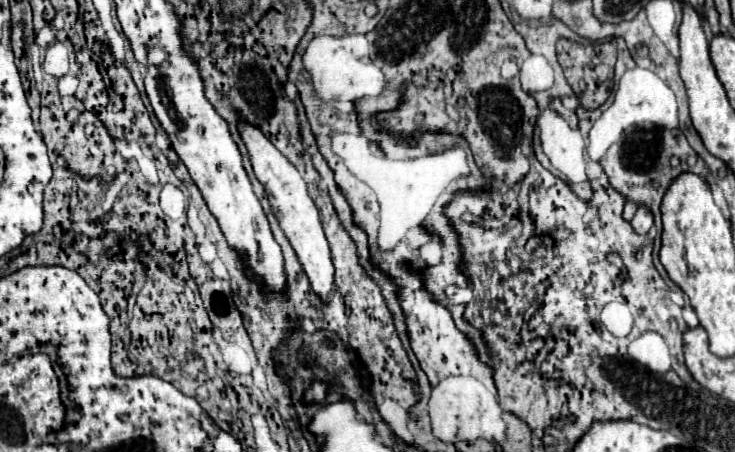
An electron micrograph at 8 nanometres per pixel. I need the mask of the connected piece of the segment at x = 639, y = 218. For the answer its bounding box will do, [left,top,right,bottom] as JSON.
[630,204,654,234]

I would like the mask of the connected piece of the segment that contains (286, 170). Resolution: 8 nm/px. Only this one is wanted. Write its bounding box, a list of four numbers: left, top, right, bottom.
[240,124,336,302]

